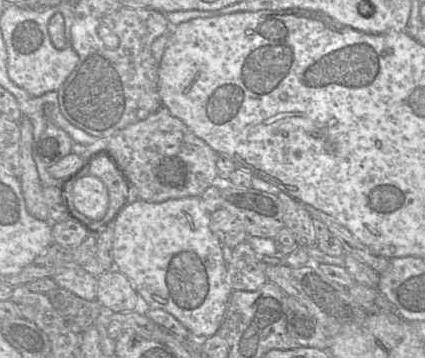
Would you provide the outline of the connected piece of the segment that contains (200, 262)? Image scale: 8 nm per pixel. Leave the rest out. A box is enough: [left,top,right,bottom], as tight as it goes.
[112,197,233,339]

